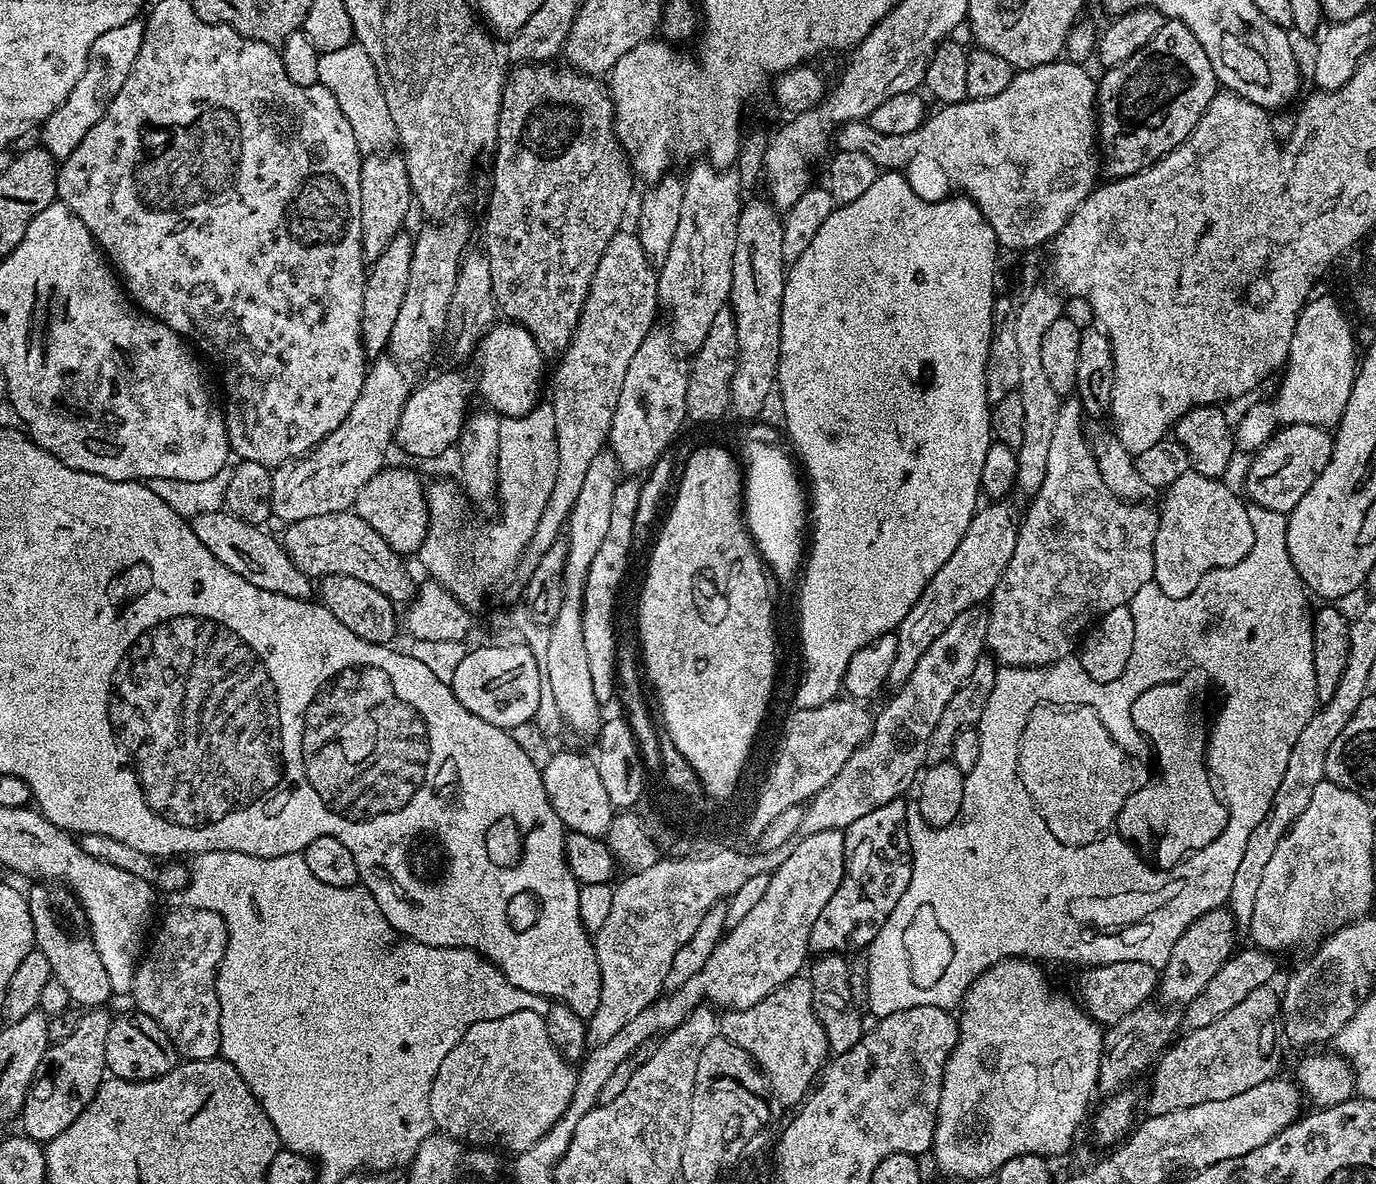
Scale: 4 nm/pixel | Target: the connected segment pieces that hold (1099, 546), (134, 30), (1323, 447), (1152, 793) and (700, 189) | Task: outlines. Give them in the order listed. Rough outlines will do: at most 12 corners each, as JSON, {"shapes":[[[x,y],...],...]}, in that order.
{"shapes":[[[1076,398],[986,608],[1009,668],[1069,659],[1154,579],[1157,509],[1109,492]],[[144,20],[94,42],[82,78],[38,129],[58,162],[107,110],[142,50]],[[1281,427],[1257,451],[1244,488],[1257,509],[1287,514],[1320,477],[1334,440]],[[1196,684],[1138,694],[1156,751],[1135,789],[1160,870],[1210,846],[1228,809],[1208,770]],[[707,162],[684,180],[659,265],[675,343],[702,346],[732,295],[740,197]]]}

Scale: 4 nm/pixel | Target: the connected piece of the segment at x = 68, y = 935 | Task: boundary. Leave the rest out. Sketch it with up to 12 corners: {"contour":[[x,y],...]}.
{"contour":[[33,884],[35,947],[73,1005],[114,996],[75,892]]}

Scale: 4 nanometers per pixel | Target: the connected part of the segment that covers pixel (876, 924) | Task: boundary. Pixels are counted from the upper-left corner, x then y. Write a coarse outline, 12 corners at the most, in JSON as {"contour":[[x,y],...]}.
{"contour":[[903,799],[844,832],[820,954],[867,949],[912,873]]}

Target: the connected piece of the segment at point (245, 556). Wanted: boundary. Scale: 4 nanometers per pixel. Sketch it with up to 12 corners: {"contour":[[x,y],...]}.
{"contour":[[227,510],[198,514],[198,542],[250,586],[299,600],[313,581],[283,543]]}

